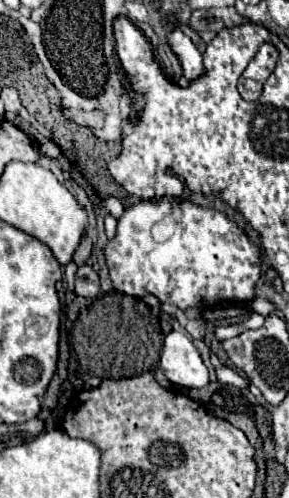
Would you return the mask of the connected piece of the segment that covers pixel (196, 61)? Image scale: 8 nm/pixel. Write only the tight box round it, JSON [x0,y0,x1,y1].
[167,25,205,81]

